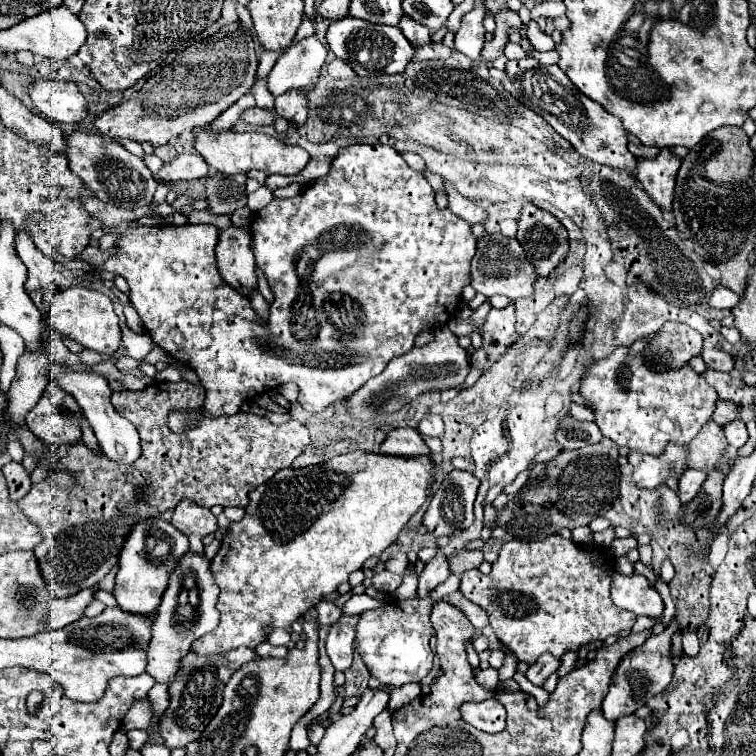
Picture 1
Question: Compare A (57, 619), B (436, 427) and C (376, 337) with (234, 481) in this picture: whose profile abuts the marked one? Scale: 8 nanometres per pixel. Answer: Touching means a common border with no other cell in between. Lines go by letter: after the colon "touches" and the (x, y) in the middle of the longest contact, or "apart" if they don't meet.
A: touches (75, 593)
B: apart
C: touches (221, 415)

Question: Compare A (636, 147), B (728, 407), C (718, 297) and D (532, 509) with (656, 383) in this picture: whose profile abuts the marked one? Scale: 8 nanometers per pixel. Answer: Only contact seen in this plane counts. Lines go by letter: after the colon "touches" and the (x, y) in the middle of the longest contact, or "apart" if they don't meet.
A: apart
B: touches (714, 409)
C: apart
D: touches (611, 441)

